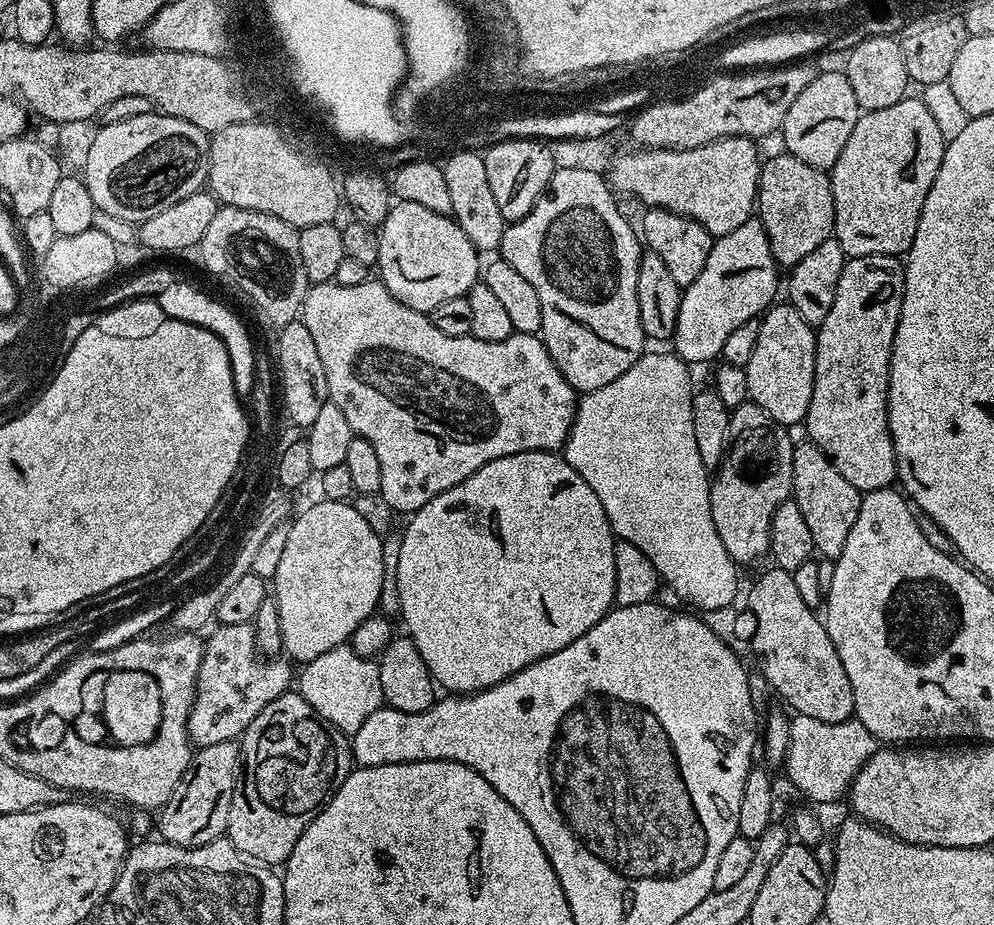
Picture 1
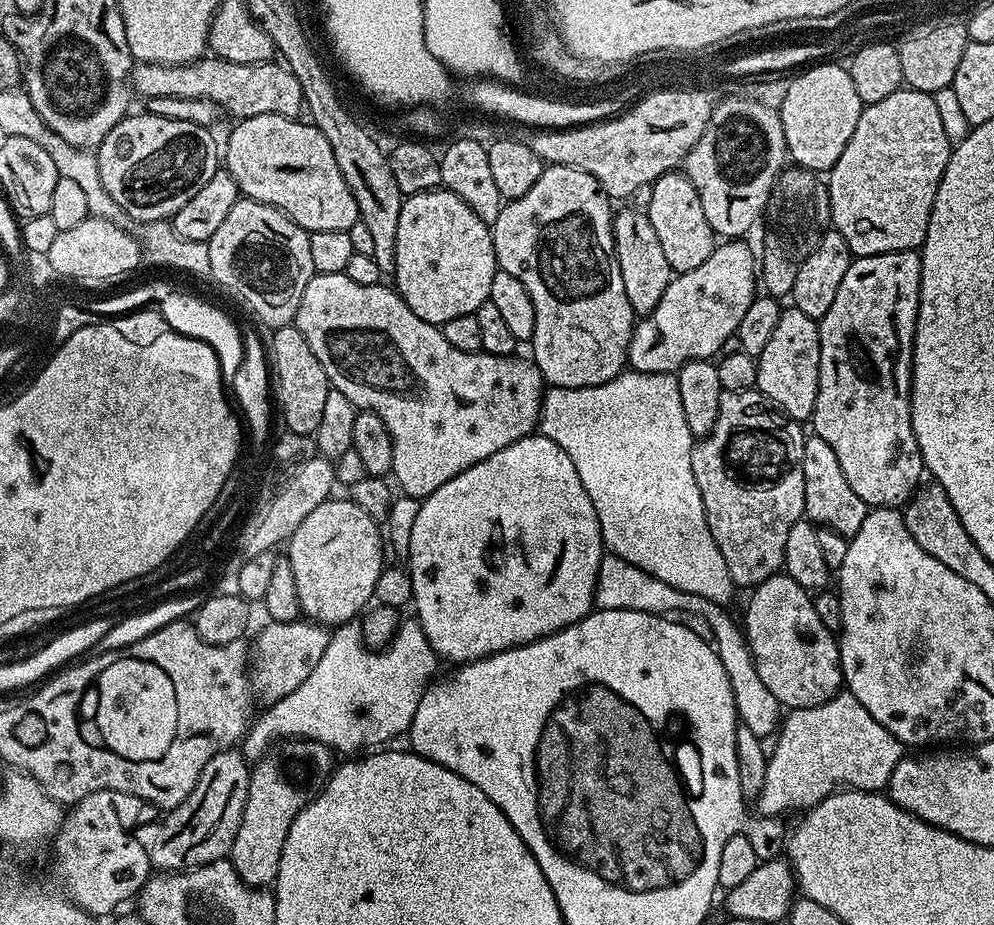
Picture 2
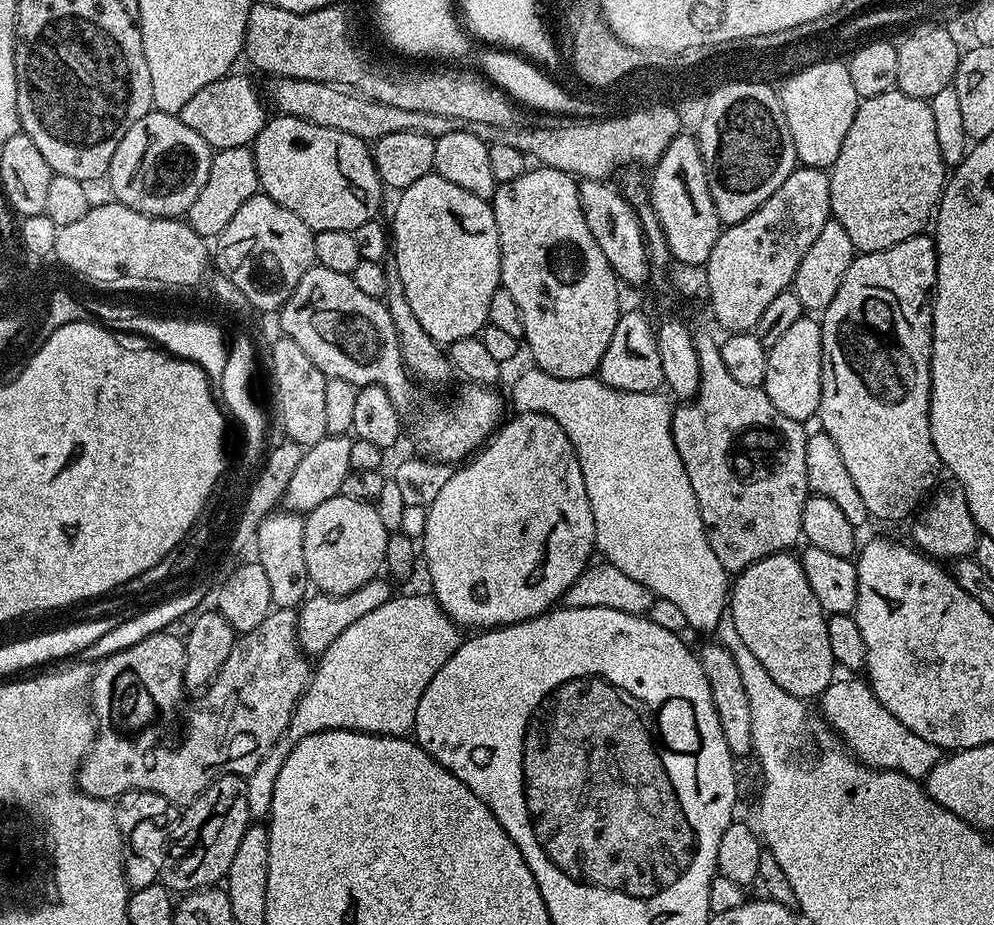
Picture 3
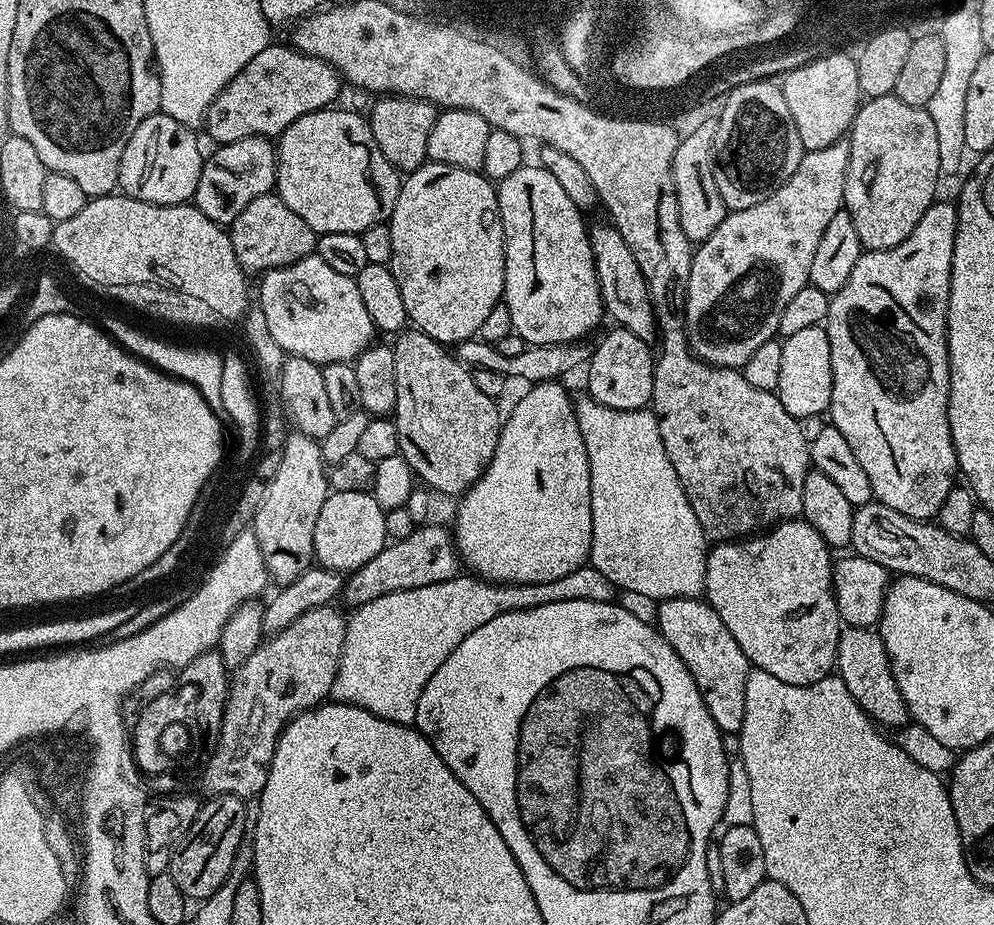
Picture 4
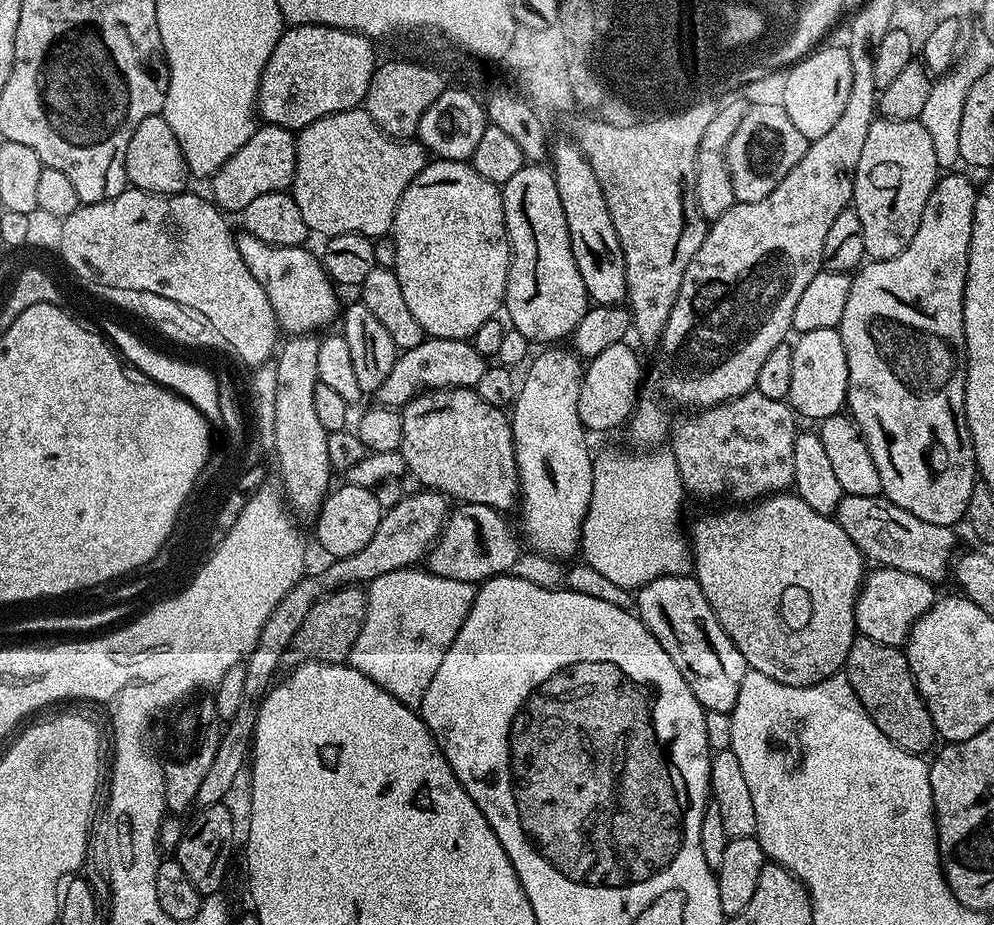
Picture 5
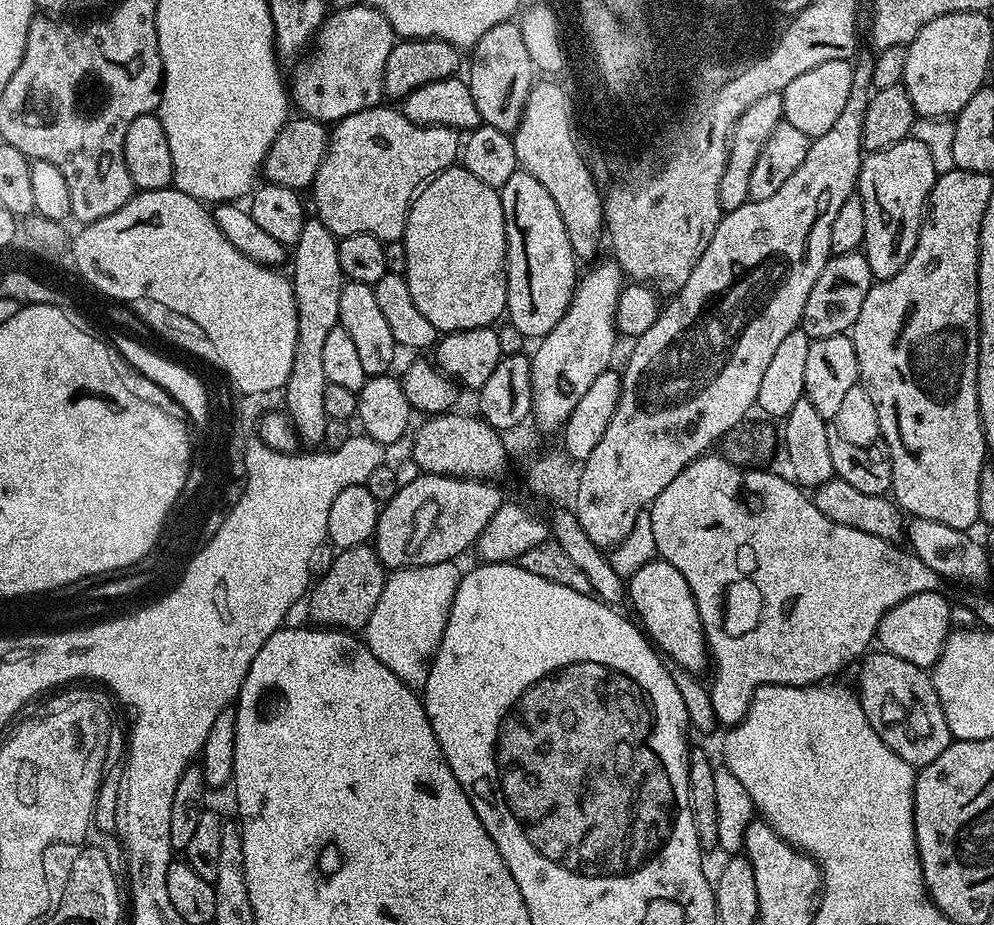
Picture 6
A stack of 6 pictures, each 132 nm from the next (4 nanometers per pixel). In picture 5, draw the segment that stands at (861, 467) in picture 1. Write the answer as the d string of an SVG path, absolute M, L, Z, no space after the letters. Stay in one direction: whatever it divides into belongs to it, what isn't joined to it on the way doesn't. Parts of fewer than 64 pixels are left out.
M952 170L941 175L936 181L936 189L926 198L926 210L922 210L922 222L918 222L918 230L914 238L910 238L910 246L902 250L894 258L873 260L865 263L852 276L850 294L846 297L846 310L842 313L839 326L842 346L846 346L846 370L848 371L848 399L847 411L850 413L856 427L859 428L866 446L870 450L870 458L874 458L874 466L878 466L880 490L890 502L902 506L914 518L922 518L922 522L934 522L934 526L956 526L966 517L966 506L970 502L970 490L978 482L976 471L976 455L972 449L972 442L968 439L968 423L964 417L964 395L966 394L966 334L964 333L964 287L966 286L966 270L968 269L968 251L970 238L974 226L974 206L976 205L977 185L972 185L968 176L959 176L959 171Z

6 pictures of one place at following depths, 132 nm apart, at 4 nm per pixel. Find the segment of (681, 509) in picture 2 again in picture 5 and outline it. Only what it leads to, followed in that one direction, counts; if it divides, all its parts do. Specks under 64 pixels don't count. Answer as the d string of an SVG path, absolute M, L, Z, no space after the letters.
M608 448L601 456L597 455L593 459L592 497L590 498L590 506L584 519L584 525L582 526L578 552L582 557L583 563L594 566L594 570L598 570L598 574L603 574L608 581L614 582L614 586L622 586L629 590L639 590L643 584L648 584L654 578L662 578L663 576L687 576L693 571L694 565L692 563L689 541L686 539L685 533L684 536L680 533L680 507L683 506L684 500L686 501L686 493L682 478L678 474L678 462L674 458L674 454L670 450L632 451L636 452L619 452L616 448Z

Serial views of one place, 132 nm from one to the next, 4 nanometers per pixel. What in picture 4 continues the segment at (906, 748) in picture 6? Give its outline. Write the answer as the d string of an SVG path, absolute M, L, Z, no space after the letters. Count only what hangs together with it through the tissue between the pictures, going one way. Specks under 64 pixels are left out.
M841 627L835 671L842 682L846 682L846 690L850 690L854 702L858 702L858 706L862 706L864 713L877 725L900 730L909 723L908 707L902 698L902 690L898 690L898 682L894 682L886 646L879 631L872 628Z

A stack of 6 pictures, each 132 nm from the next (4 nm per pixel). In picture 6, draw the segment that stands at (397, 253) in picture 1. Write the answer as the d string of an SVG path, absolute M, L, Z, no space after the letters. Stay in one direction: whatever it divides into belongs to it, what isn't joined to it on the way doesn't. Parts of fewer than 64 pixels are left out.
M462 166L447 168L417 192L408 211L402 239L406 246L404 276L414 298L414 306L422 310L423 316L430 326L436 328L437 333L487 328L505 315L508 307L508 243L504 211L497 189L486 186L486 182L474 178L474 174Z

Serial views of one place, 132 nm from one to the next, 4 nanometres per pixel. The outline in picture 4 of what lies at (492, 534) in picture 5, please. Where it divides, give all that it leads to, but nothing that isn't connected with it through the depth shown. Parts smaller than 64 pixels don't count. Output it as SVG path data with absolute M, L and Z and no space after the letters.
M432 523L416 526L408 538L385 543L384 549L378 554L374 554L374 558L370 558L370 562L366 562L366 566L356 569L347 577L346 583L343 585L343 599L348 599L352 606L359 606L382 594L394 594L398 590L418 590L418 586L434 586L434 582L446 582L457 576L461 571L462 561L456 550L453 533L449 529L447 532L440 524Z

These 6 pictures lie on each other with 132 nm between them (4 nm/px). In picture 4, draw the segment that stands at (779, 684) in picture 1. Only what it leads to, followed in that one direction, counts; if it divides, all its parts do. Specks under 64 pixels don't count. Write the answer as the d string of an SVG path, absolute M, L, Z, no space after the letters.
M802 518L786 520L763 534L717 543L708 554L703 595L718 618L726 622L726 630L734 634L734 642L742 646L742 654L752 668L766 670L766 674L774 674L790 686L806 686L836 667L842 621L832 592L833 563L833 553L814 526Z

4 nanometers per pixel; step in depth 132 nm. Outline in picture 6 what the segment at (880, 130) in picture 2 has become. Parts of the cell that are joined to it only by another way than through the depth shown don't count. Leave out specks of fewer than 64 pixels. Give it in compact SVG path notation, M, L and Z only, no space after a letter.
M911 138L886 150L867 153L861 159L858 195L862 198L862 210L866 210L862 251L877 281L894 278L894 274L906 266L918 242L928 195L937 175L930 150L926 150L922 142Z

